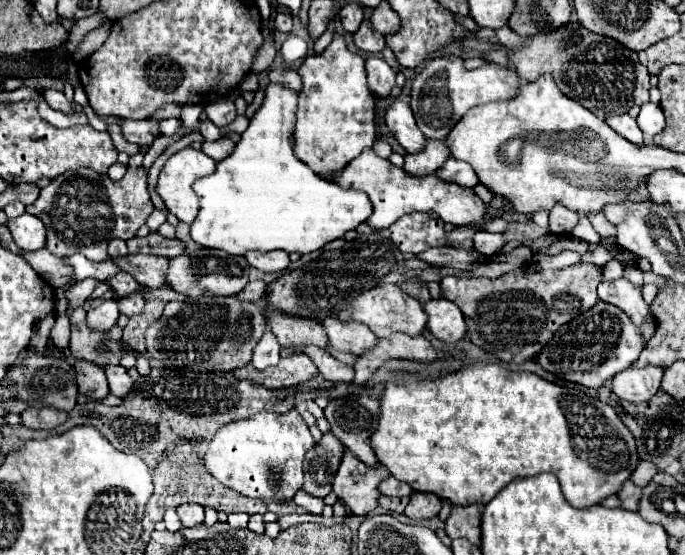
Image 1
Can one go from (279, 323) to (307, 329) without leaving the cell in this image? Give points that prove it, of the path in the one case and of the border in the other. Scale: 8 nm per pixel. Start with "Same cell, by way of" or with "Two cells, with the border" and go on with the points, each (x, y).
Same cell, by way of (293, 323)

